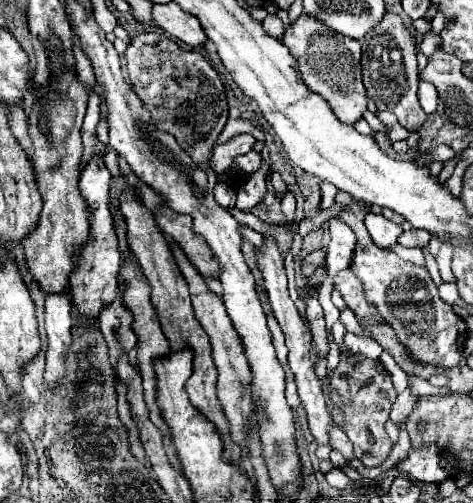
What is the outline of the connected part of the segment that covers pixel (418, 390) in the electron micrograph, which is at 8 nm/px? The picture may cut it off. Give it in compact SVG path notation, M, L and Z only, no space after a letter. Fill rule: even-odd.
M409 376L409 390L413 396L428 396L437 394L450 394L447 387L436 387L419 376Z

